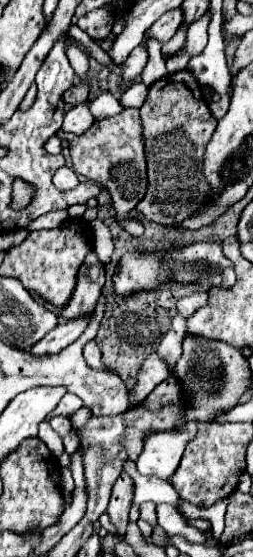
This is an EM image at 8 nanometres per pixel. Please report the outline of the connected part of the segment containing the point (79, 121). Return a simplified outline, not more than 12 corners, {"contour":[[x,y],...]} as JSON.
{"contour":[[87,105],[65,113],[63,131],[81,135],[93,125]]}

